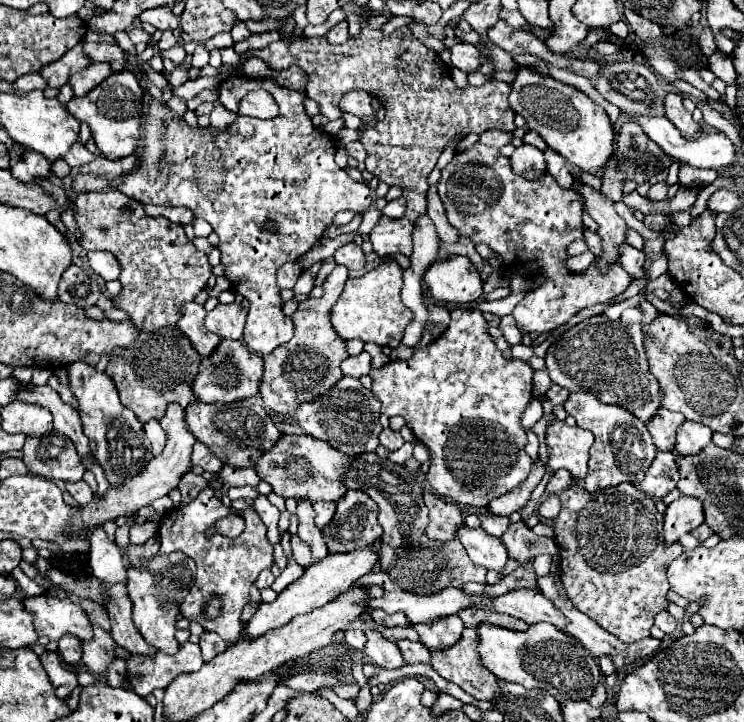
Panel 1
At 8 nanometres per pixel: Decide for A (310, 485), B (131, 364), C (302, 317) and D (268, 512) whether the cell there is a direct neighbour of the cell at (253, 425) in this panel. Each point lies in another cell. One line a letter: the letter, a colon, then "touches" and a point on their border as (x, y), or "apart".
A: touches (266, 451)
B: touches (191, 404)
C: touches (262, 402)
D: apart

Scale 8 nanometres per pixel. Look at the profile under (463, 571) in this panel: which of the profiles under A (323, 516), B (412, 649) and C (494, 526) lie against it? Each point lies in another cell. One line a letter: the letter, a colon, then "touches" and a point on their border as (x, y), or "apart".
A: apart
B: apart
C: apart

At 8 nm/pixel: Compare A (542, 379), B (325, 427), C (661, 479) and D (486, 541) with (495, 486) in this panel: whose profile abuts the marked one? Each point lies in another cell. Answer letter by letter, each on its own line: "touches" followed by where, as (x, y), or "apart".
A: touches (532, 384)
B: touches (377, 398)
C: apart
D: apart

